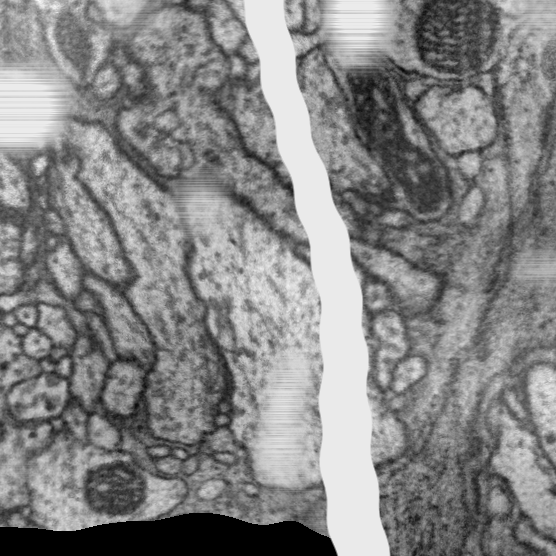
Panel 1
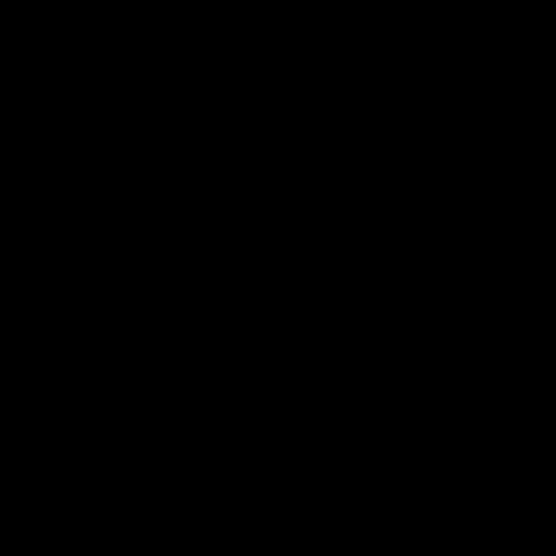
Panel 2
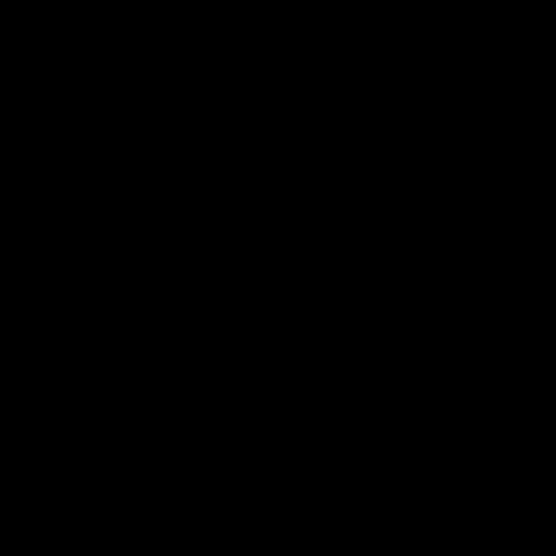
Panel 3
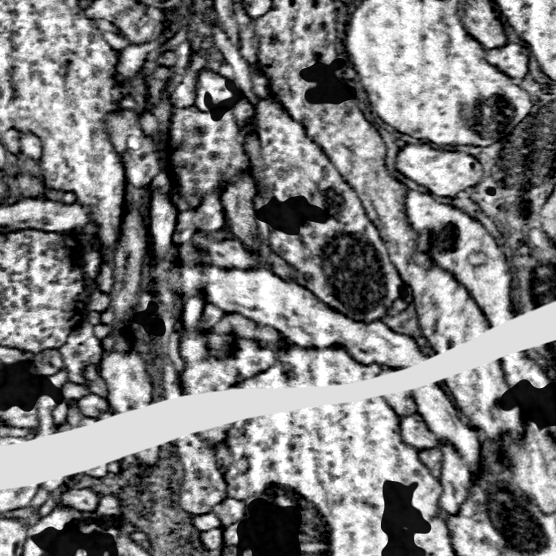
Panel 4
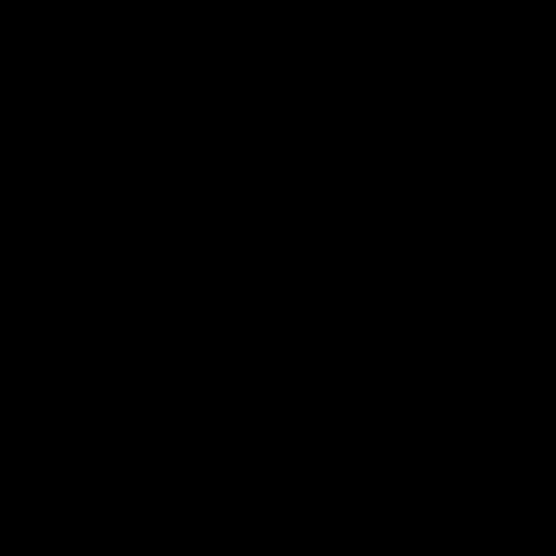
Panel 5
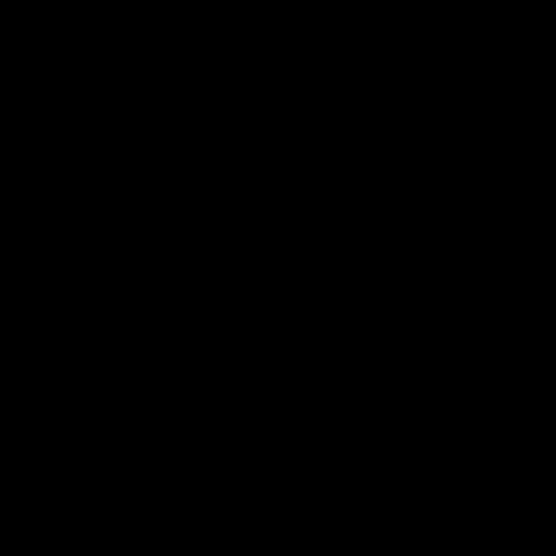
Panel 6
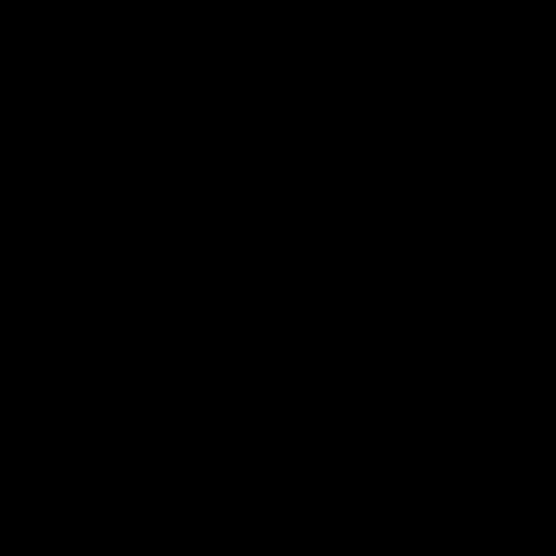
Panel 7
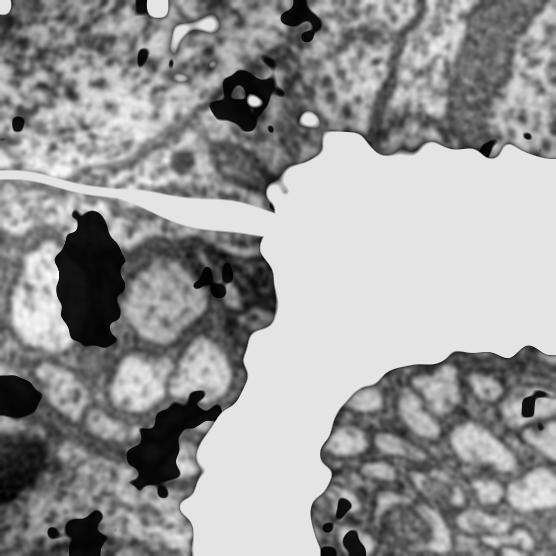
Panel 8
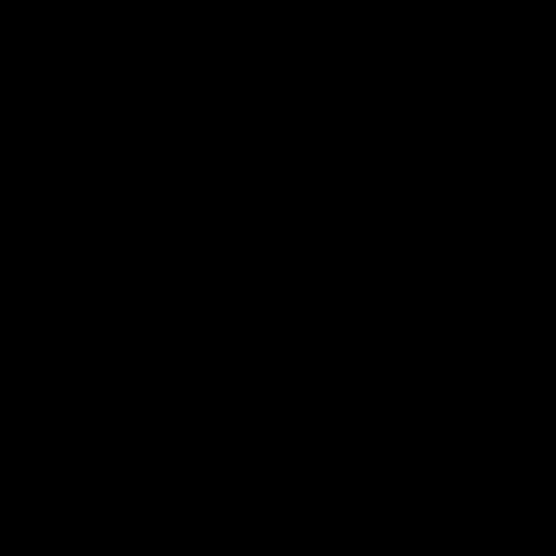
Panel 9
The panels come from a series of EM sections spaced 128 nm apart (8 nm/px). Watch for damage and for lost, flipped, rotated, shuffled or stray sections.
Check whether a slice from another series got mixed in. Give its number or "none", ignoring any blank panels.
8

